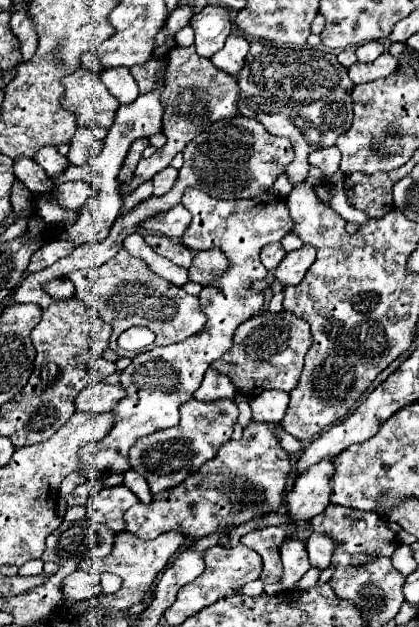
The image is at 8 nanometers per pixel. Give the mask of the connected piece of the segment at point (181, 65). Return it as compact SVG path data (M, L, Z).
M174 47L168 57L168 77L166 77L166 89L162 93L164 103L164 125L162 133L166 135L166 145L160 147L152 157L142 159L136 167L136 175L130 185L122 185L120 193L128 195L132 193L140 183L152 179L158 171L170 165L170 161L180 153L198 133L202 133L210 123L232 119L238 115L238 81L236 77L216 69L210 59L202 59L194 47Z

